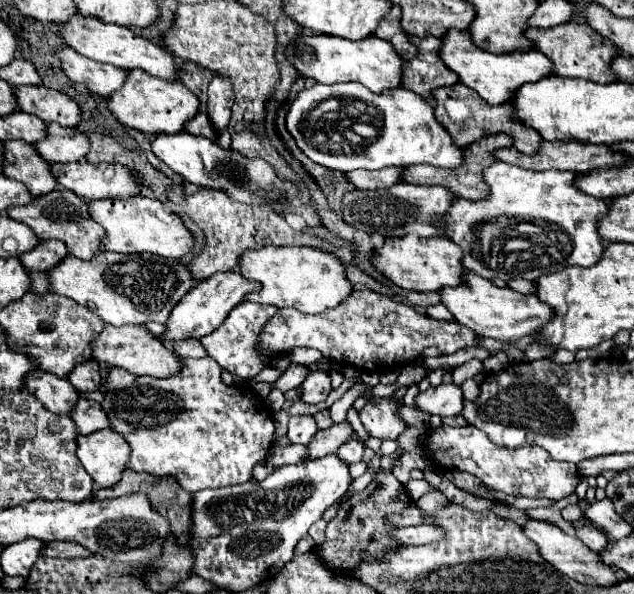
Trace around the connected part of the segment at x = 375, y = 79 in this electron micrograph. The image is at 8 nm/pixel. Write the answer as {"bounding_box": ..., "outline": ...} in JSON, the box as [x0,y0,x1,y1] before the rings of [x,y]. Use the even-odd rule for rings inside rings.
{"bounding_box":[287,35,405,93],"outline":[[[303,35],[287,47],[287,57],[303,77],[311,77],[327,85],[359,81],[373,93],[401,87],[401,65],[405,63],[393,45],[379,37],[349,41],[333,35]]]}

